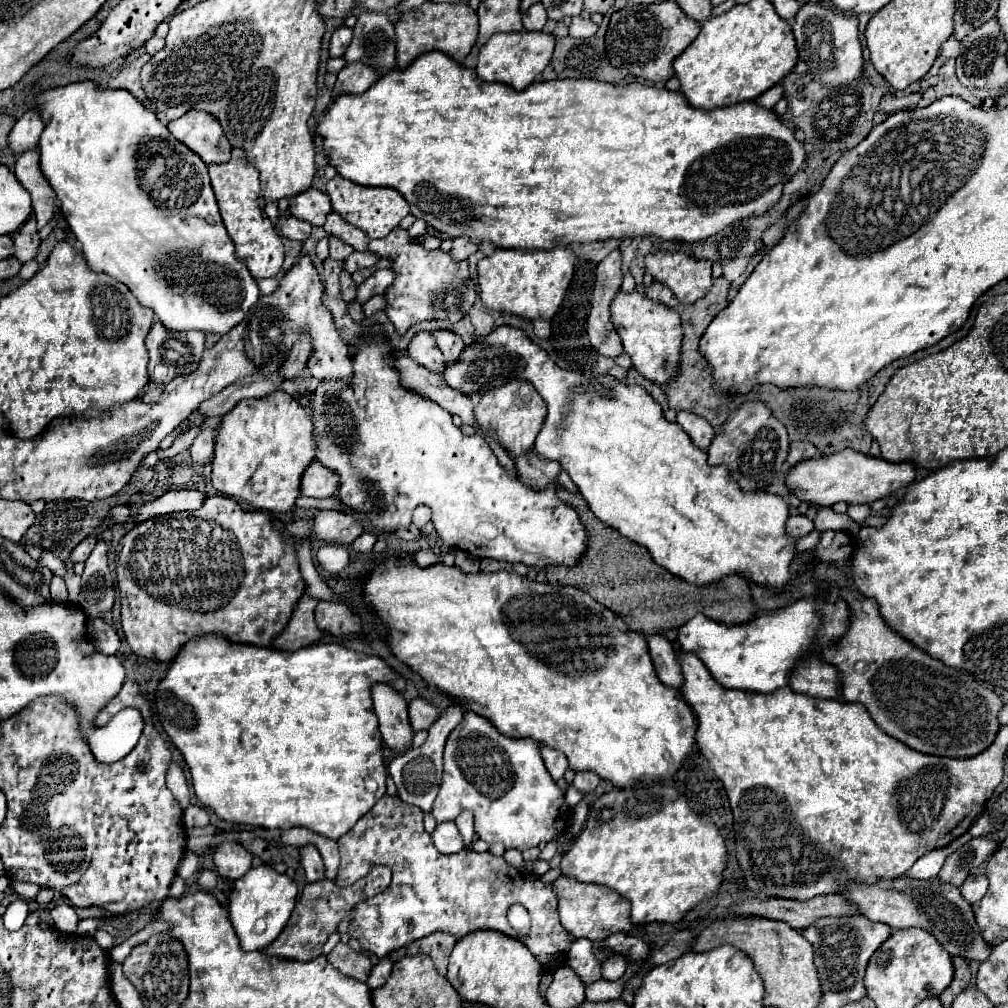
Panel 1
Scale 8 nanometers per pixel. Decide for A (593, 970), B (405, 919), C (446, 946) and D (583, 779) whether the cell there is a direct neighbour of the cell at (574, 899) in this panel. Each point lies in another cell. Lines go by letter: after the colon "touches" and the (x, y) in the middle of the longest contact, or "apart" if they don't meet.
A: touches (585, 938)
B: touches (559, 916)
C: apart
D: apart

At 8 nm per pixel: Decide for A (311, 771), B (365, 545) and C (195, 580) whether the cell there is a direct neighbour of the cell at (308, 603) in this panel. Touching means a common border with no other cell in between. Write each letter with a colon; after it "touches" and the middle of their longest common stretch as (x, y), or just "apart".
A: touches (292, 650)
B: apart
C: touches (287, 622)

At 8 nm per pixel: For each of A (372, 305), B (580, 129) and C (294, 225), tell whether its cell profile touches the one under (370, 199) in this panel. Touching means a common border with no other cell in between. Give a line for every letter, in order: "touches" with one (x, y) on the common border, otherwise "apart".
A: apart
B: touches (378, 187)
C: apart

